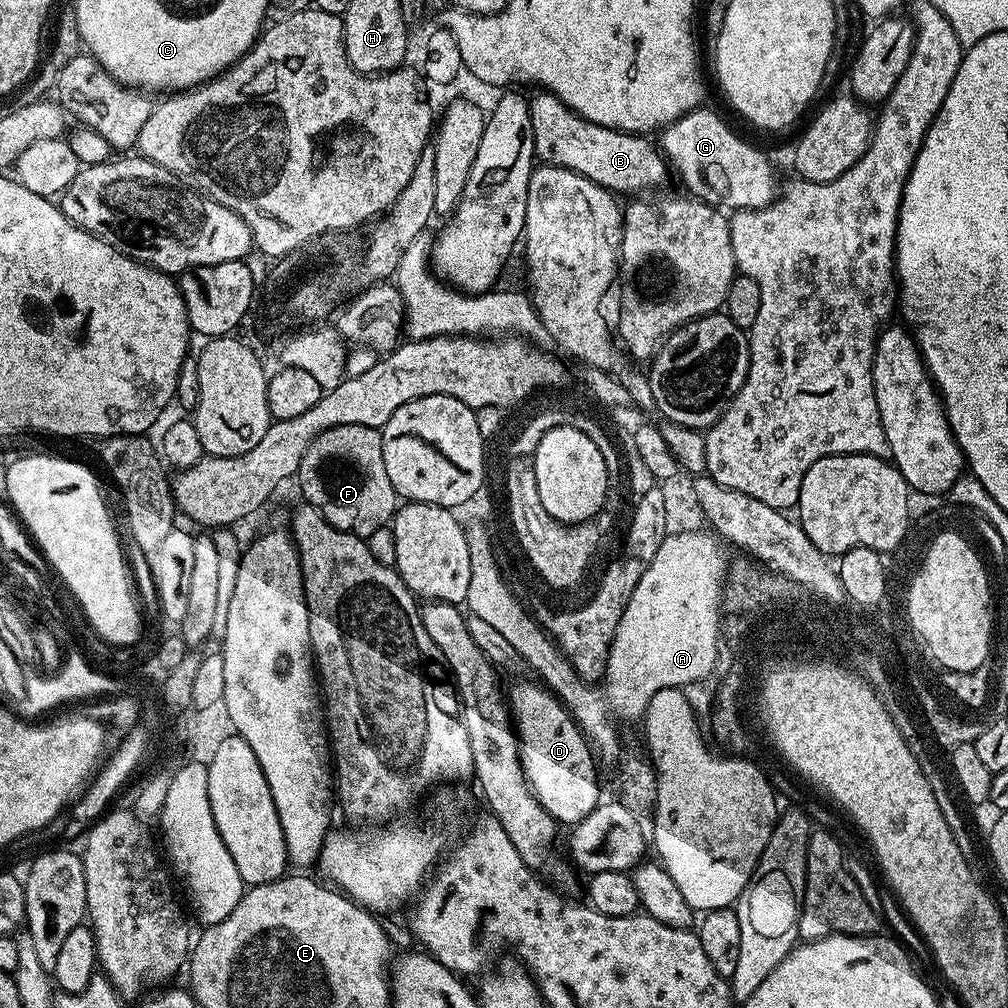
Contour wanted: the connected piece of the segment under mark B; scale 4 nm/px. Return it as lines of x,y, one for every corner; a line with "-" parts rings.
537,92
540,93
528,100
528,109
536,155
543,163
574,170
613,194
648,194
663,189
660,187
667,182
670,168
663,151
653,141
653,145
648,141
651,139
598,126
568,109
553,92

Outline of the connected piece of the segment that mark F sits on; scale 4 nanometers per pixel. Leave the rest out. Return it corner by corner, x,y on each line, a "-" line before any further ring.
334,426
318,434
318,438
306,446
306,454
302,454
302,462
295,474
295,479
300,480
303,499
313,504
330,526
343,532
353,532
361,538
374,534
374,530
379,528
389,527
398,511
398,497
390,477
386,475
386,462
382,462
380,433
381,429
370,426

